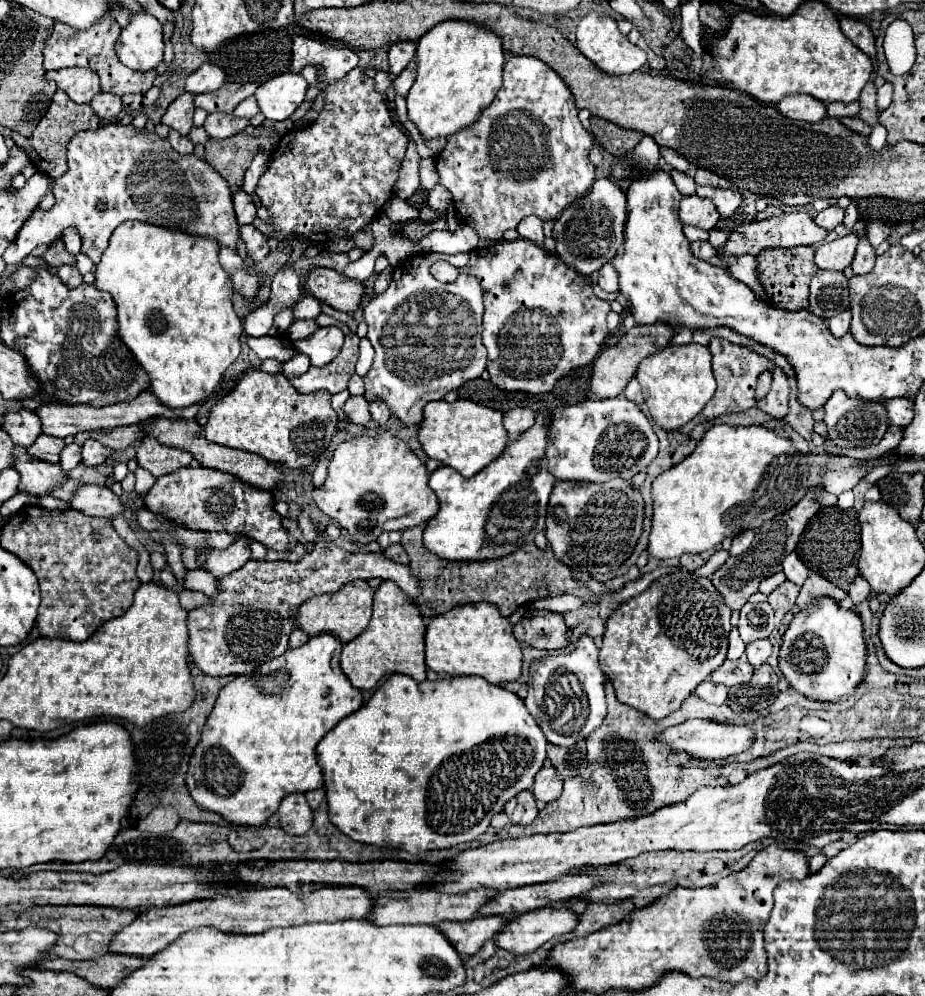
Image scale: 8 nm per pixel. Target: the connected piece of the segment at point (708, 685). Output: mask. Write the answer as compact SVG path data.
M705 680L703 684L699 684L699 688L695 688L695 694L711 704L725 704L727 700L727 688L713 684L711 680Z

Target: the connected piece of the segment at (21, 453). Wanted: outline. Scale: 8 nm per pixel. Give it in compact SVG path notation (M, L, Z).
M15 446L15 470L21 476L19 492L37 496L47 494L53 486L67 480L67 474L61 470L59 464L47 464L43 460L35 460L27 456L25 448L19 446Z

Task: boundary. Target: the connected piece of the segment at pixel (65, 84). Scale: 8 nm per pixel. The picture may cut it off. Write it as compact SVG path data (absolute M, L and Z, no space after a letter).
M61 68L45 72L47 80L53 80L73 102L89 104L95 94L101 92L99 76L91 68Z

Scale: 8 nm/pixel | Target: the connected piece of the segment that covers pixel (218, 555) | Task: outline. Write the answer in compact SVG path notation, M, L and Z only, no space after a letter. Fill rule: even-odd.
M239 536L227 550L213 550L207 556L205 570L215 578L223 578L235 570L239 570L247 560L251 560L251 538Z

